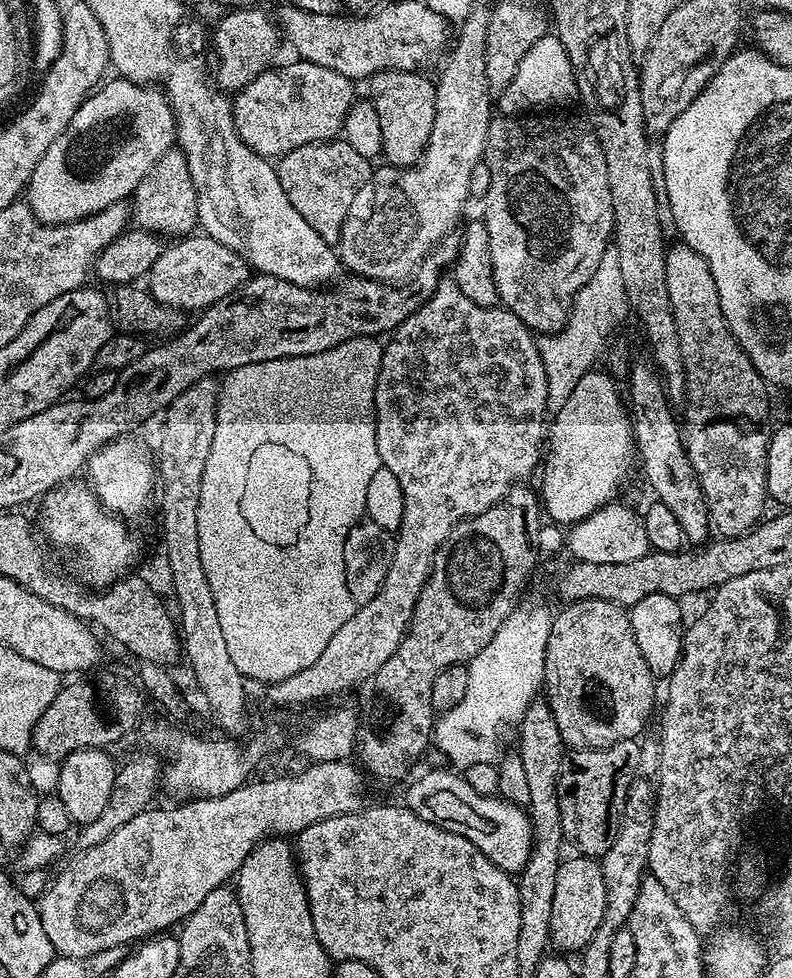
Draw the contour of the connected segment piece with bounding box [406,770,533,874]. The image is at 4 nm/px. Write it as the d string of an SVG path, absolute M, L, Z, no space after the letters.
M455 771L428 772L420 776L408 788L406 807L418 818L466 837L494 866L503 872L519 874L527 866L533 847L532 817L522 807L503 800L503 795L483 796Z

